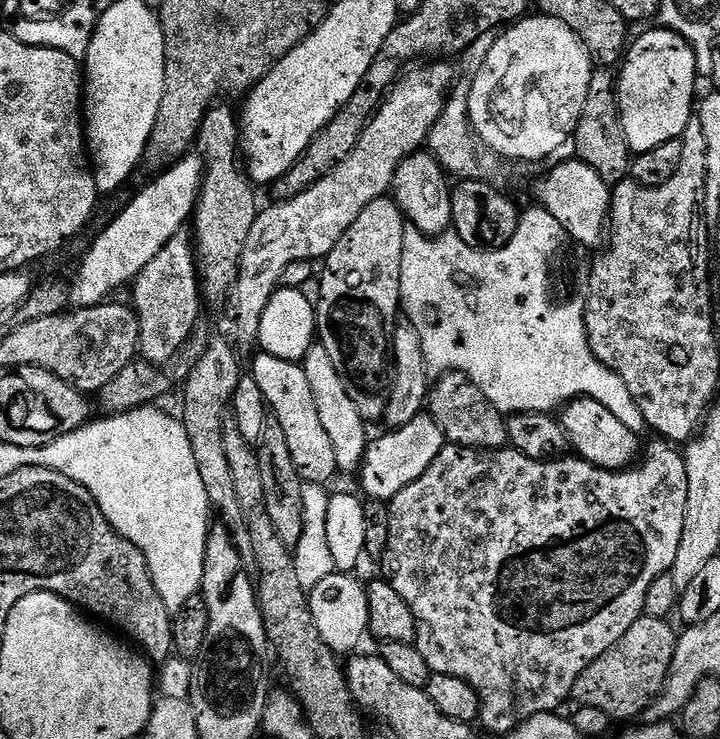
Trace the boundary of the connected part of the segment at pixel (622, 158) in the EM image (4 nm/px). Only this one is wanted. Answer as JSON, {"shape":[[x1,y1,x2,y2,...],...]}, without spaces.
{"shape":[[600,66,593,71,590,90,586,94,586,106,576,127,575,144,578,159,586,166,598,170,598,178,605,180,608,185,615,186,629,179,634,156,628,151,626,134,622,130,618,76,611,67]]}

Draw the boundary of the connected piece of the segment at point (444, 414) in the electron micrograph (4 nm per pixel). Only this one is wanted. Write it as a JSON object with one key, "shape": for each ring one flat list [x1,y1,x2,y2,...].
{"shape":[[445,372,437,380,440,381,431,385,426,408,434,422,442,426,442,434,447,443,461,444,467,448,502,448,508,444,508,422,505,413,499,412,478,386,462,382,458,372]]}

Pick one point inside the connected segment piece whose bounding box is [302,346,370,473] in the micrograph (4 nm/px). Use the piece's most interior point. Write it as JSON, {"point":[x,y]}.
{"point":[348,431]}

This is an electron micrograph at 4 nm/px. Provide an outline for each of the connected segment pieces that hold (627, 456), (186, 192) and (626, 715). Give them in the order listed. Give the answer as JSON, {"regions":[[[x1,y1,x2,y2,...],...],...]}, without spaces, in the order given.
{"regions":[[[577,396,559,409,558,419,564,428,571,451,595,468,623,472,637,463,636,455,640,452,641,437,622,426,622,422,618,422,618,417,610,414,610,410,602,406,602,402,589,396]],[[189,154,183,160,176,161,175,164,165,167,164,172,157,180,152,180,100,233,96,236,96,241,88,248,88,253,84,256,84,261,80,264,80,277,76,281,71,281,69,289,69,303,75,308,93,308,93,306,105,303,109,299,111,292,116,292,120,287,131,285,145,266,154,260,158,250,170,242,181,233,184,223,193,219,196,211,196,198,200,195,200,188,204,185,204,161,199,155]],[[643,615,637,618,634,626,606,650,574,682,571,699,577,705,597,707,609,718,615,720,632,720,635,716,643,717,652,707,668,677,670,666,674,662,674,650,678,639,677,629,671,628,668,620,659,620]]]}

